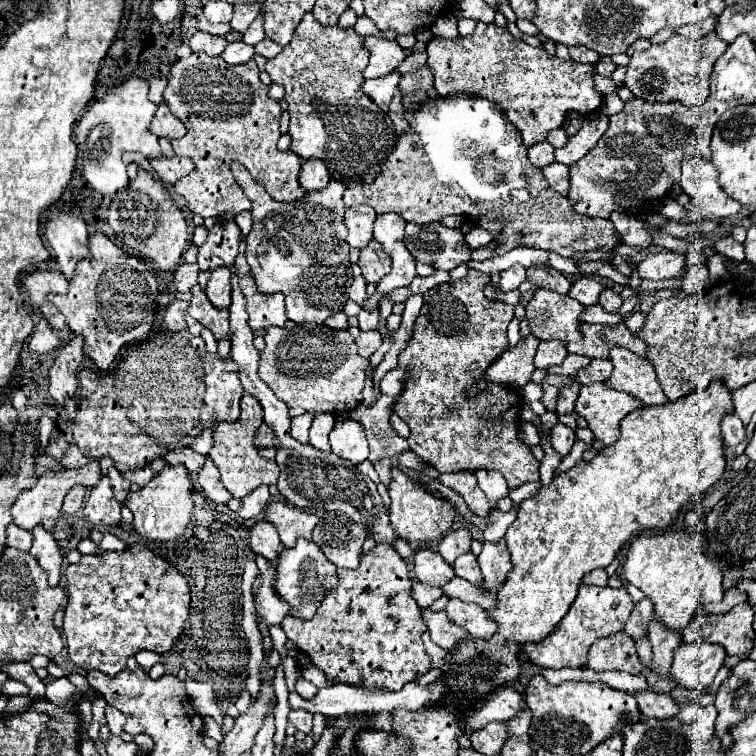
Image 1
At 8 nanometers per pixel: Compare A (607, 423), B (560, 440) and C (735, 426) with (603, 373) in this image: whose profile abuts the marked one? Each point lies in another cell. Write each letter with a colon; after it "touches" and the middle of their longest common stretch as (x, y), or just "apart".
A: touches (592, 383)
B: apart
C: apart

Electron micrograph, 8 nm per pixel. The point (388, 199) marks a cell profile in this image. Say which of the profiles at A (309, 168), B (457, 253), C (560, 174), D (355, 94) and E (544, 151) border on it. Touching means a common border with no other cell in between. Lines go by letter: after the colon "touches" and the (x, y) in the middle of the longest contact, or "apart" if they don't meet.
A: apart
B: touches (422, 224)
C: touches (545, 179)
D: touches (389, 151)
E: touches (531, 161)

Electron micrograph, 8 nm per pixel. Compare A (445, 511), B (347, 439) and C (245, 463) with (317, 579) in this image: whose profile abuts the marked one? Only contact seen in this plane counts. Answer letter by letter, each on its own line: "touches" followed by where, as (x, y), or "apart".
A: apart
B: apart
C: apart

